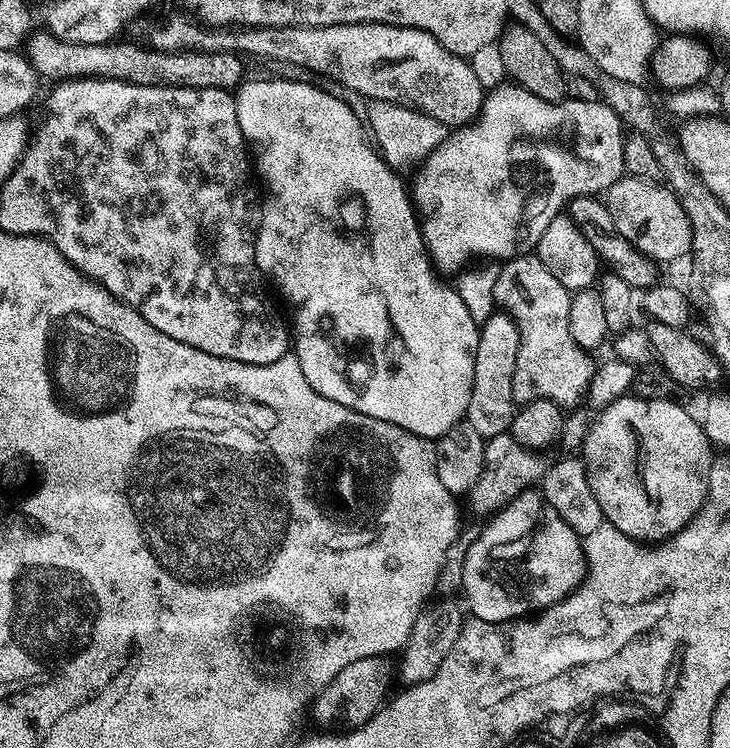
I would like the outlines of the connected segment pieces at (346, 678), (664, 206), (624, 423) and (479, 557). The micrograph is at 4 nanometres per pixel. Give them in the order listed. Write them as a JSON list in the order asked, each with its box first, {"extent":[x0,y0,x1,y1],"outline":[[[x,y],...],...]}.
[{"extent":[310,656,394,730],"outline":[[[371,656],[370,658],[358,658],[358,662],[350,662],[350,666],[342,666],[342,670],[338,670],[338,674],[334,674],[331,682],[320,692],[317,692],[316,699],[311,701],[310,713],[312,712],[312,716],[316,719],[316,724],[320,727],[320,730],[351,730],[353,728],[360,728],[371,716],[375,716],[377,712],[381,711],[389,699],[390,691],[388,692],[388,687],[391,686],[392,680],[394,684],[394,664],[393,661],[392,664],[390,661],[391,659],[388,656]]]},{"extent":[606,174,691,261],"outline":[[[625,174],[606,189],[606,205],[618,234],[652,261],[676,260],[691,253],[690,218],[686,218],[686,210],[682,210],[678,198],[663,183]]]},{"extent":[584,394,714,542],"outline":[[[625,394],[619,400],[610,400],[603,405],[600,417],[588,428],[588,433],[584,436],[584,472],[590,482],[590,490],[594,490],[594,498],[598,498],[598,506],[602,506],[602,514],[605,521],[613,524],[622,535],[630,537],[631,540],[641,542],[659,542],[667,540],[676,532],[681,532],[688,523],[700,513],[700,508],[708,498],[708,475],[712,469],[714,459],[714,445],[704,432],[703,423],[696,420],[683,408],[683,403],[674,400],[637,400],[631,395]]]},{"extent":[462,487,584,624],"outline":[[[530,487],[481,527],[478,540],[466,553],[462,582],[462,596],[468,599],[468,608],[472,611],[469,613],[475,619],[501,624],[507,620],[527,618],[554,606],[559,600],[565,600],[584,582],[582,537],[570,530],[570,526],[566,526],[562,518],[558,518],[558,510],[544,501],[543,492]]]}]

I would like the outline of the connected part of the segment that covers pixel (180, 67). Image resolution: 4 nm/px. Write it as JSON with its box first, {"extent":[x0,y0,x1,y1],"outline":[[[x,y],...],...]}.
{"extent":[22,30,241,90],"outline":[[[47,30],[33,31],[23,41],[22,52],[27,56],[37,77],[44,76],[51,82],[62,80],[121,80],[138,86],[162,86],[164,88],[217,88],[232,90],[241,83],[241,57],[235,52],[164,52],[140,44],[120,44],[119,39],[107,44],[79,44],[66,42]]]}

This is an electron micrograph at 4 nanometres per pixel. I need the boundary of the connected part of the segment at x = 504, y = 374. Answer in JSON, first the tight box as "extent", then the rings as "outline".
{"extent":[466,310,520,438],"outline":[[[499,310],[479,327],[478,350],[474,354],[474,386],[470,390],[470,406],[466,422],[485,438],[505,435],[511,429],[518,407],[514,398],[514,366],[518,362],[520,339],[518,326]]]}

